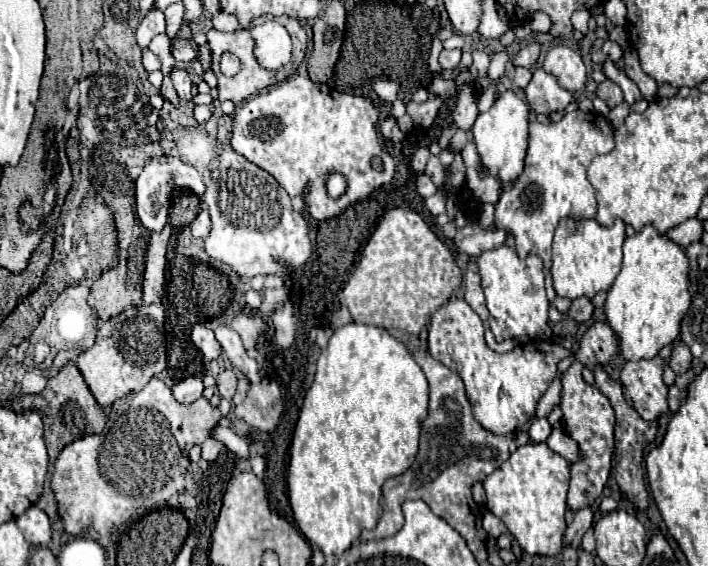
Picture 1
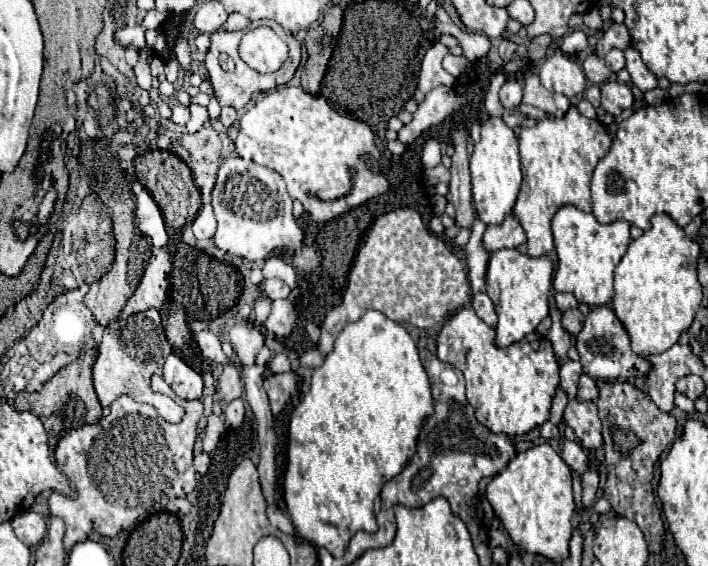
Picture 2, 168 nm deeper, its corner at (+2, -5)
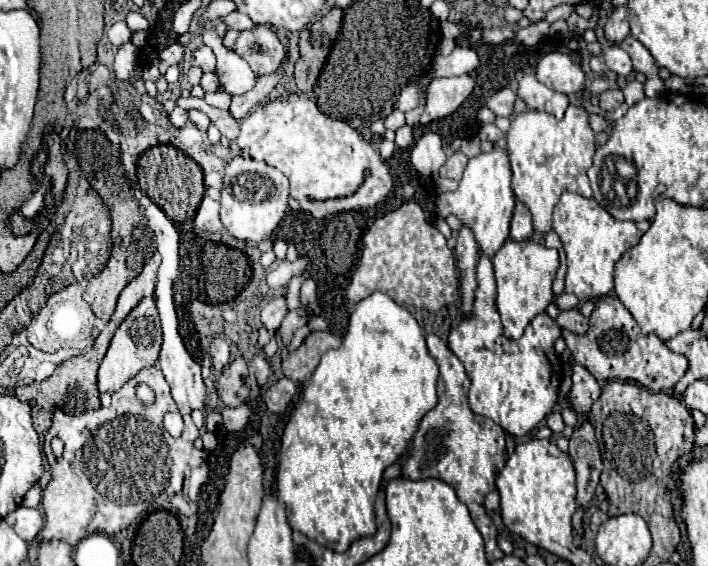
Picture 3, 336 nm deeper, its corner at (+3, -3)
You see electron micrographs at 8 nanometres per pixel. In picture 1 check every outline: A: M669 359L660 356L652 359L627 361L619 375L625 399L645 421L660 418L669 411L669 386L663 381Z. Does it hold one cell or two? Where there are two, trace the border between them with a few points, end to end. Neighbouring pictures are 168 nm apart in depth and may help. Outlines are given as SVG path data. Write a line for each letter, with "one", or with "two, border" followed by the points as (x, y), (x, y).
A: one

